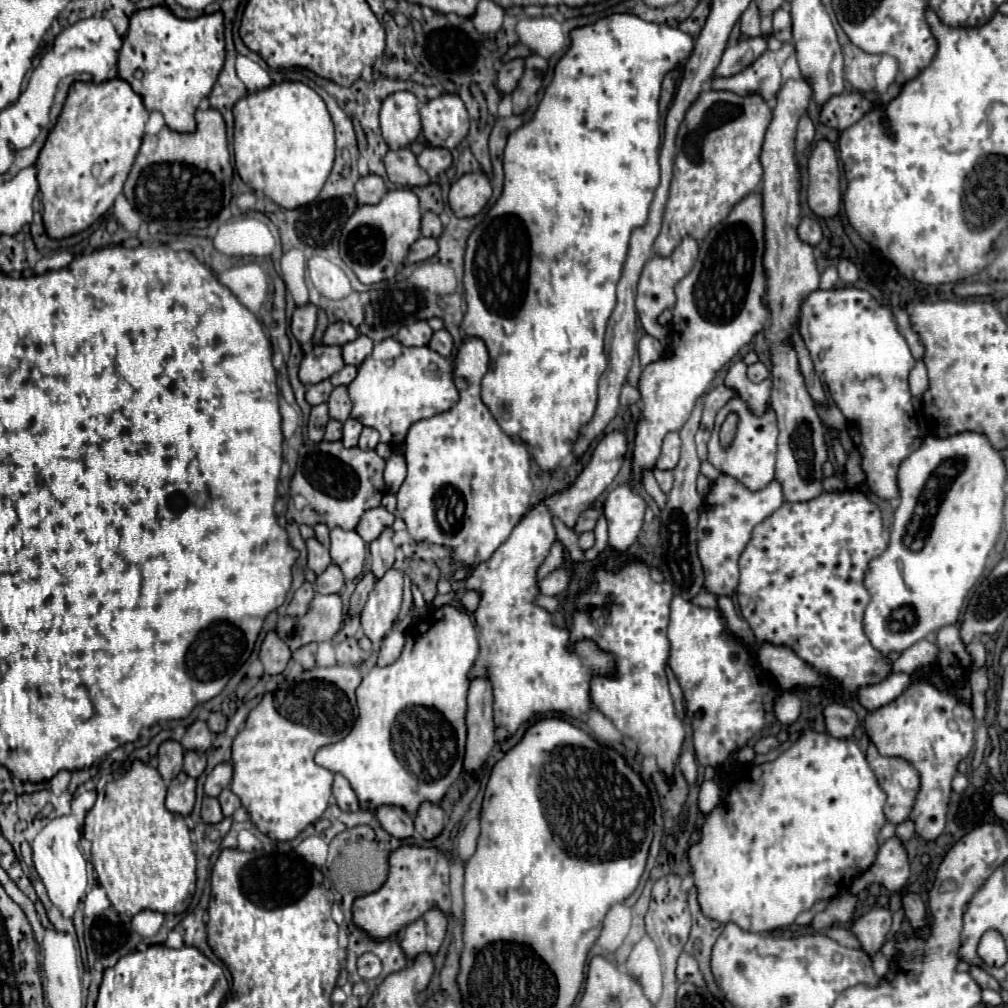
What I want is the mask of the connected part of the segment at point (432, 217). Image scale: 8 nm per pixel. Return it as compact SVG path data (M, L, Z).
M426 211L422 215L422 235L434 237L434 239L438 239L442 235L442 223L440 223L440 217L436 213Z

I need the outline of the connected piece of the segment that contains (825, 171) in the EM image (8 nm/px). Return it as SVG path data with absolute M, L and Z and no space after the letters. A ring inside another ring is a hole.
M818 141L808 161L808 205L818 217L834 217L840 211L840 169L834 147Z

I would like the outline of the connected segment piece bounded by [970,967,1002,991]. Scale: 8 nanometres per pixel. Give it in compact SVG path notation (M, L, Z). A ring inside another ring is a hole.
M970 967L970 975L974 977L974 981L982 987L982 989L992 989L992 991L1000 991L1002 987L1000 987L1000 983L994 979L994 977L990 977L984 969L980 969L980 967Z

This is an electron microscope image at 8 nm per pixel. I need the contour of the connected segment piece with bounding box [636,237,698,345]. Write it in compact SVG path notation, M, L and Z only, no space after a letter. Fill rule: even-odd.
M684 237L684 241L674 249L674 253L670 257L652 257L644 269L642 269L642 275L640 275L640 281L638 281L638 295L636 295L636 309L638 309L638 315L640 315L640 321L642 321L642 327L648 335L660 339L664 345L668 343L668 337L666 337L666 329L660 327L656 323L658 315L664 311L664 309L670 309L674 307L676 303L676 295L674 295L674 287L676 283L690 273L694 261L698 257L698 243L692 239L692 237Z

